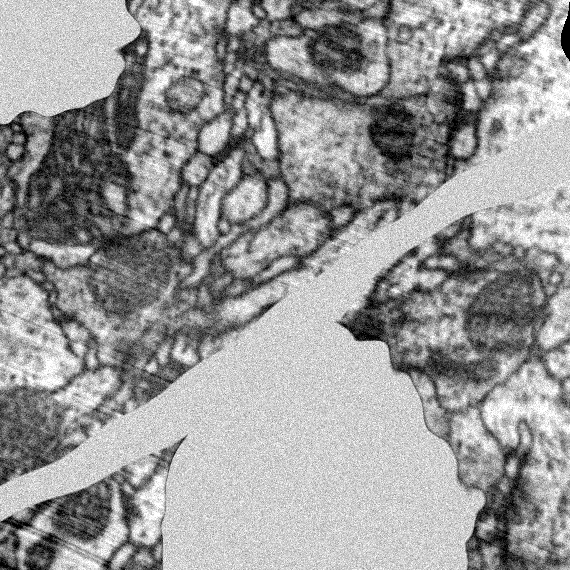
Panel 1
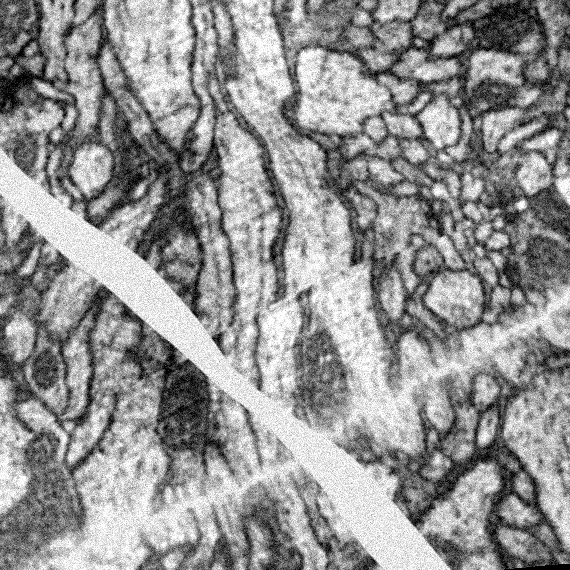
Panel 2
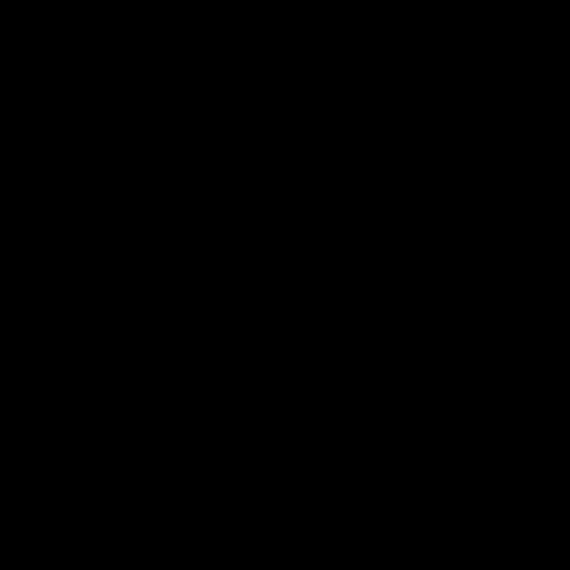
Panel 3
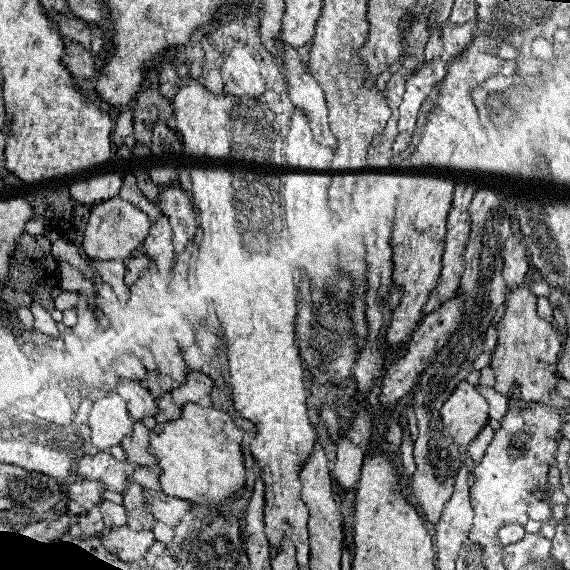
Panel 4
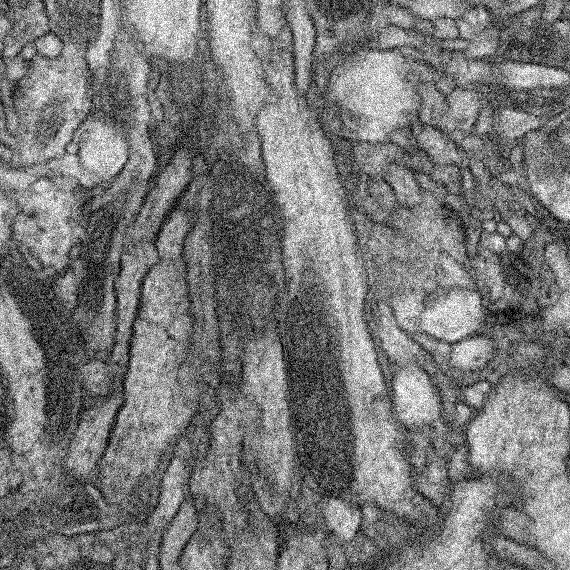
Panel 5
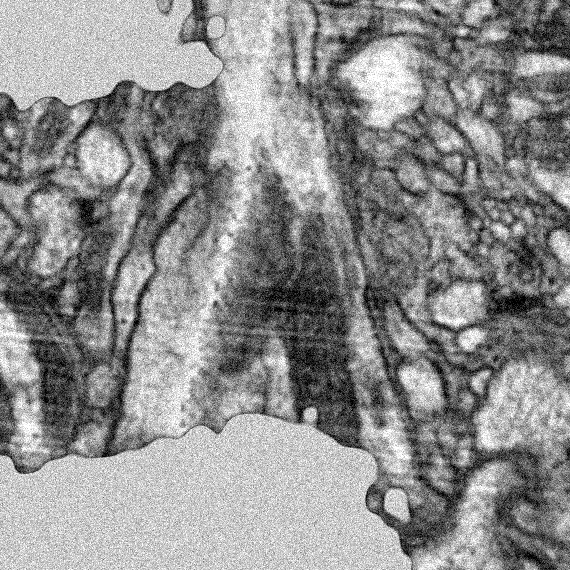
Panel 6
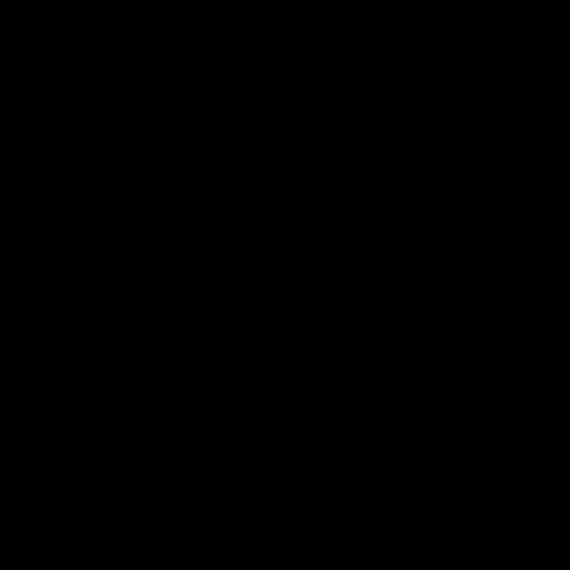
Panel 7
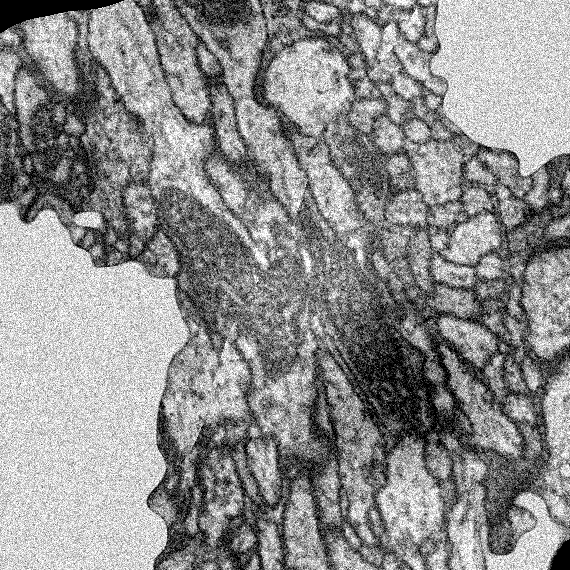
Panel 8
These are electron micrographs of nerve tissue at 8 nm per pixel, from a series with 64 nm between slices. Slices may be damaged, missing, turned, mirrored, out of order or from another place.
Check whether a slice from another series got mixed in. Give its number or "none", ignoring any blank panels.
1

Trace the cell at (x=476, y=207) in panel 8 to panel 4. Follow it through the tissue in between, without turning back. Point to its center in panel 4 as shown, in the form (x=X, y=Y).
(x=113, y=271)

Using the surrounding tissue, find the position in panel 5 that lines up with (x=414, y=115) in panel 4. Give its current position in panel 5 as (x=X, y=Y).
(x=166, y=492)

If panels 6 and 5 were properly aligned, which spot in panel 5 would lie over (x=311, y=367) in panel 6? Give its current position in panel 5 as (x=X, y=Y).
(x=308, y=380)

